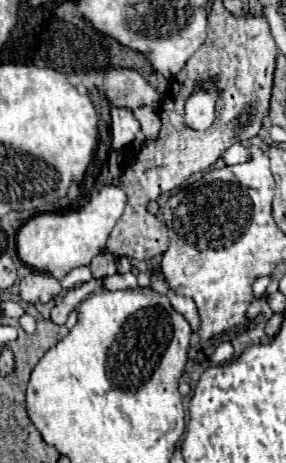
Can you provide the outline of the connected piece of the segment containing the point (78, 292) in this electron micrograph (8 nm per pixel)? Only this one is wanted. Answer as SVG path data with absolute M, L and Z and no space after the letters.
M93 277L91 281L81 283L79 287L69 289L69 291L55 303L55 307L51 309L51 321L57 323L57 325L65 325L69 313L71 313L85 297L89 297L93 291L99 291L99 289L103 289L103 277Z

